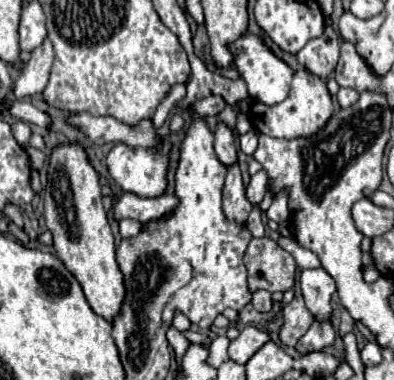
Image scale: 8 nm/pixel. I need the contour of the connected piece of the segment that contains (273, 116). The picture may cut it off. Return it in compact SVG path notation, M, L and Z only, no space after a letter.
M296 70L290 94L284 102L266 106L262 102L254 102L250 108L250 120L254 128L266 136L272 138L296 138L296 136L312 136L312 132L318 132L328 118L332 116L332 98L328 94L326 82L318 76L310 74L308 70Z

